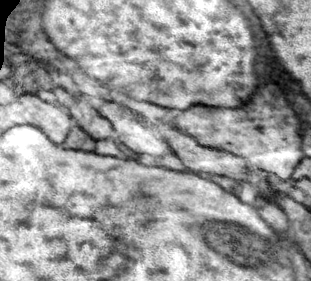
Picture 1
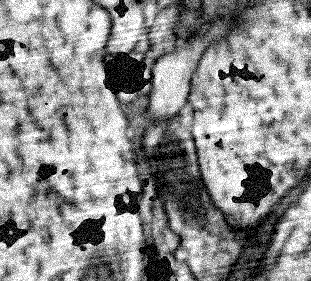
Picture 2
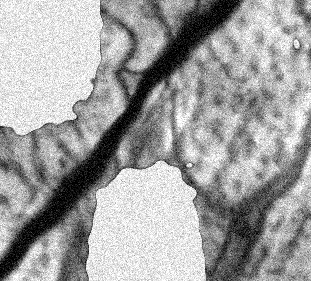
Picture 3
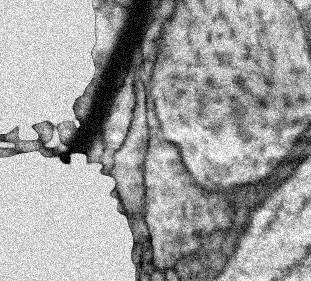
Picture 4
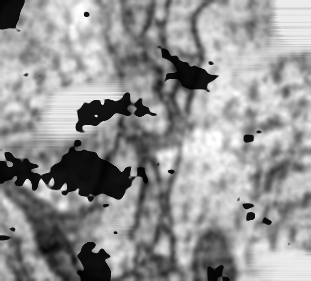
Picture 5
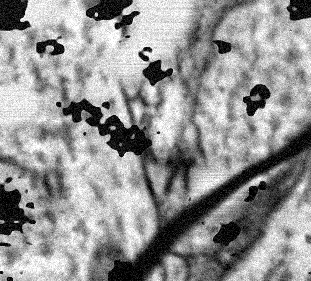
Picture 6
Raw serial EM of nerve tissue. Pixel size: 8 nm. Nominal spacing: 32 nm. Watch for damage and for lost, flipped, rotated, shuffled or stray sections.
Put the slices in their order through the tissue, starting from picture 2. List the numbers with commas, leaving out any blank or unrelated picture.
2, 3, 5, 6, 1, 4

